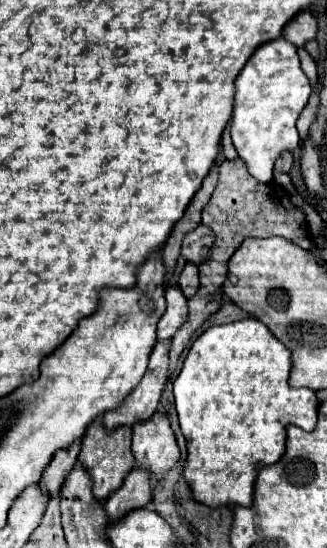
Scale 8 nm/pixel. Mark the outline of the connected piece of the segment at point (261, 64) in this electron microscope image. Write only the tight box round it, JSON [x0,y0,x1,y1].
[232,36,310,182]

